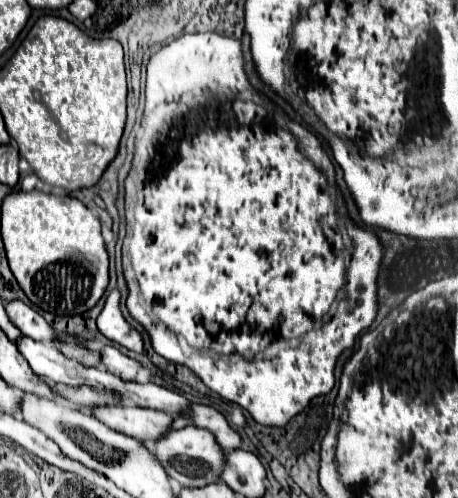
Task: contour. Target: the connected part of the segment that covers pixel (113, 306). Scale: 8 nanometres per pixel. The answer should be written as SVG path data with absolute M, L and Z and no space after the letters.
M113 290L107 296L105 306L103 306L103 310L101 310L99 318L97 318L97 328L99 328L99 332L105 338L109 338L109 340L113 340L113 342L117 342L121 346L125 346L127 350L137 352L137 354L143 352L141 334L137 330L133 330L125 322L125 318L121 316L121 310L119 310L119 290Z

